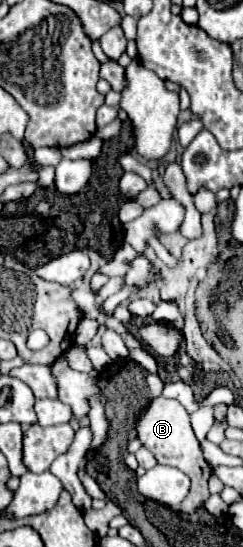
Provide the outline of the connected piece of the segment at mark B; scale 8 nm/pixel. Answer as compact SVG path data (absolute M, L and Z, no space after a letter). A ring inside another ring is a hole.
M157 397L147 407L145 415L137 421L137 437L141 439L143 447L147 447L155 455L159 465L177 467L179 471L183 471L191 479L191 491L185 497L185 501L181 503L181 511L183 513L193 513L195 509L199 509L209 499L207 479L211 477L213 469L203 457L201 445L199 445L197 437L193 433L193 427L191 427L191 421L189 421L189 413L185 411L185 407L181 403L177 403L175 399Z

